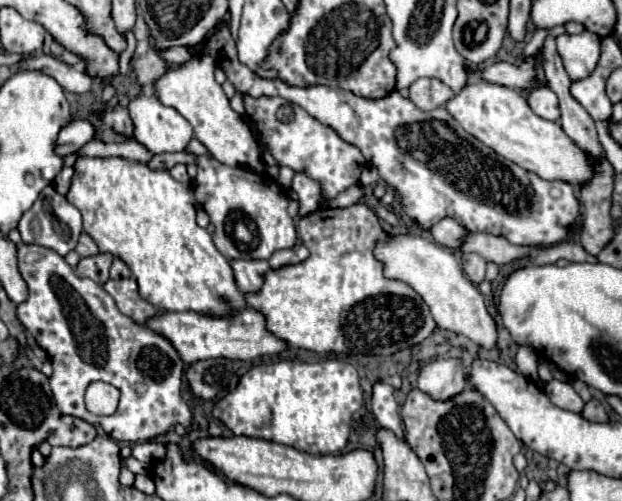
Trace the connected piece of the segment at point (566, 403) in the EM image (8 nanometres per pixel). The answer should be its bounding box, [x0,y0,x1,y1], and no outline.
[544,381,584,413]

